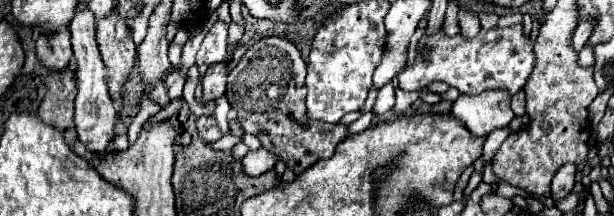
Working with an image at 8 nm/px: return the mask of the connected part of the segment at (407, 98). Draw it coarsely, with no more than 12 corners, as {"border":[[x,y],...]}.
{"border":[[398,87],[395,90],[396,101],[393,111],[406,113],[420,93],[427,87],[414,92],[405,92]]}

